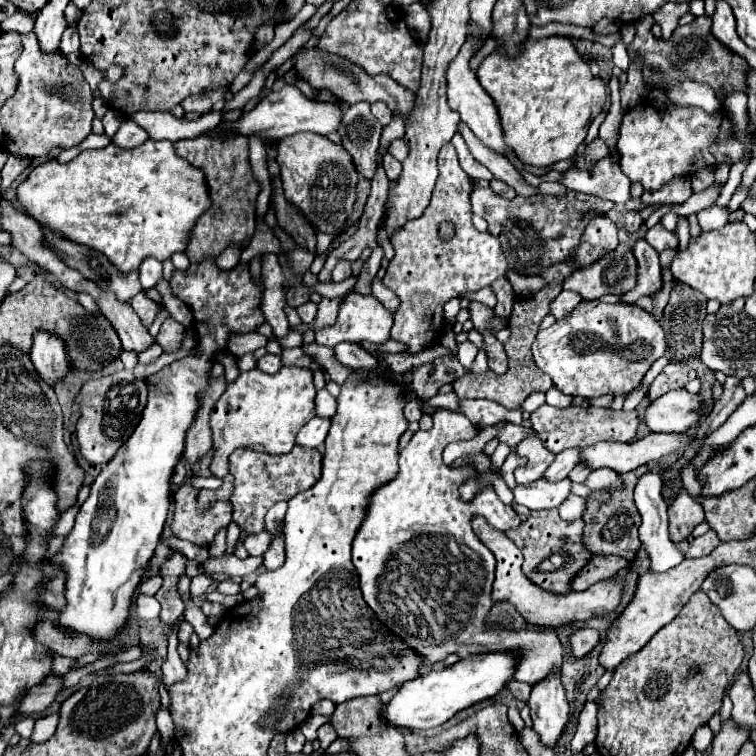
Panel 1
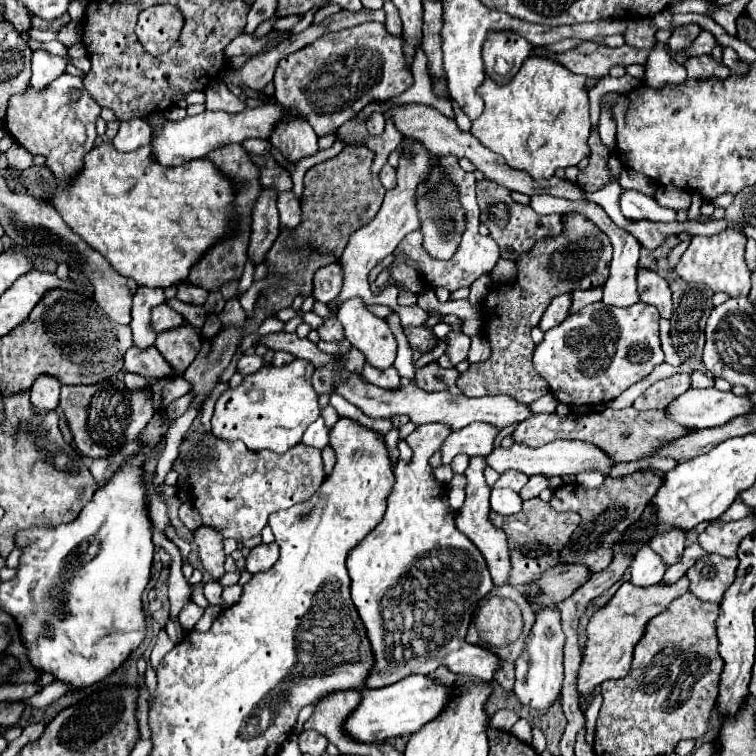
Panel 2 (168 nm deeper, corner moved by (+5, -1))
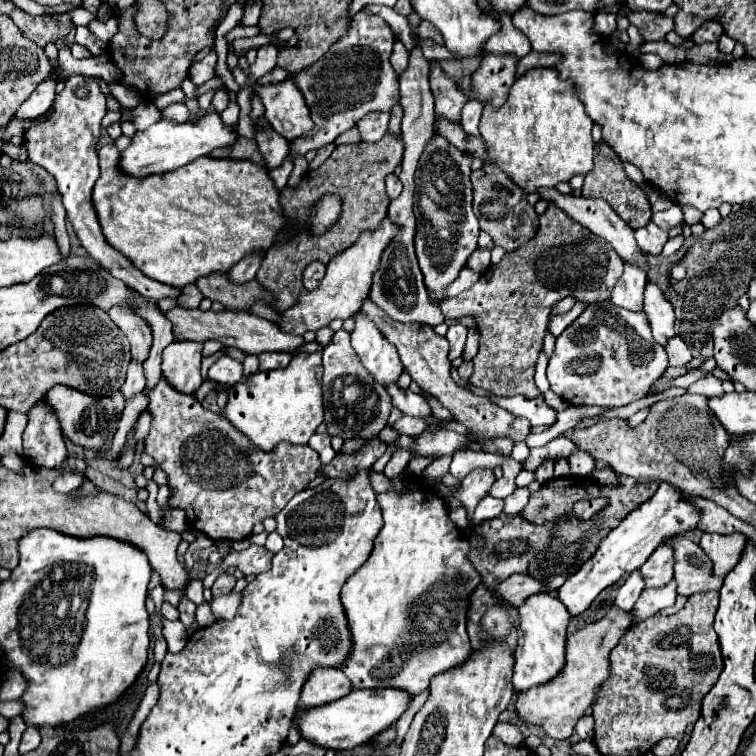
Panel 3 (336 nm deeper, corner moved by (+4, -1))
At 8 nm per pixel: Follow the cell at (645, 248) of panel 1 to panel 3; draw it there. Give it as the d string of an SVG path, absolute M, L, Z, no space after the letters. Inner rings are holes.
M651 280L645 286L645 308L643 310L647 312L647 318L651 322L653 338L661 346L665 346L665 342L675 336L675 330L673 330L675 314L673 314L671 302L665 298L661 288Z

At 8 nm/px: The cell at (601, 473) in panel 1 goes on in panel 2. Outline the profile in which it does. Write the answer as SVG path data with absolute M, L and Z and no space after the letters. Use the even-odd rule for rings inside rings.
M590 470L590 472L582 472L576 476L578 484L582 486L588 486L588 488L596 488L604 482L604 474L598 474L598 470Z

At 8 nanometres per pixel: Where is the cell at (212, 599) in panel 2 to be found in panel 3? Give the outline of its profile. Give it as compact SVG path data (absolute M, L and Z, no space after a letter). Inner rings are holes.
M251 544L243 552L229 552L218 568L204 577L203 586L211 588L219 574L226 572L229 566L239 568L245 576L267 572L271 568L271 560L273 560L273 552L269 552L265 546Z

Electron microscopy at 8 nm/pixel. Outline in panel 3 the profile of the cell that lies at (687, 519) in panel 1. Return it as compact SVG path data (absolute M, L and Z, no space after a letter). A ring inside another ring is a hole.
M667 544L659 546L649 556L649 560L641 566L641 572L645 576L645 586L647 588L657 588L657 586L667 584L673 578L673 564L675 564L673 548L667 546Z

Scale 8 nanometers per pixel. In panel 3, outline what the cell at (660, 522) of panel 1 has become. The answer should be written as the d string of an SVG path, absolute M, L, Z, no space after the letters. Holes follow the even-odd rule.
M635 570L629 574L629 578L625 580L625 584L619 588L619 594L615 598L617 606L621 606L623 610L631 610L639 598L639 594L643 592L645 582L643 582L643 574L641 570Z

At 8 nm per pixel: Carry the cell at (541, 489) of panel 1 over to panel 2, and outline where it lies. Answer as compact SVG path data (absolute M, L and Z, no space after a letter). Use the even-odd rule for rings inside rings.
M494 488L492 490L492 496L490 496L490 508L502 516L506 514L516 514L518 510L522 510L522 498L518 496L518 492L514 490L498 490Z

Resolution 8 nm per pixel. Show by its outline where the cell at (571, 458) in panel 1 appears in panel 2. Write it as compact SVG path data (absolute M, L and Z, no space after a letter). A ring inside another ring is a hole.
M530 476L526 486L518 494L520 494L522 500L530 500L530 498L536 498L544 488L548 488L548 478L546 476Z

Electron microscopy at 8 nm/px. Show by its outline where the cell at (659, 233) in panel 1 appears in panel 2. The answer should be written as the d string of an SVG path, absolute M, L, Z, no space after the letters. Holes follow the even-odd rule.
M724 230L714 236L694 236L688 250L676 264L676 274L688 284L706 284L714 292L728 292L730 296L748 296L750 274L744 260L746 236L738 230Z

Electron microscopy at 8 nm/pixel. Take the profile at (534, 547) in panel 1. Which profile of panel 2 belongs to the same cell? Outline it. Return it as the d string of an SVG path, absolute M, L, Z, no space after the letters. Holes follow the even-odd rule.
M532 498L526 500L522 504L522 510L518 514L510 514L510 516L500 516L490 512L490 520L496 528L506 532L508 538L508 546L510 546L510 562L512 562L512 570L510 570L510 586L524 586L530 584L534 580L538 580L538 574L546 568L552 568L556 564L560 564L560 548L570 540L572 532L578 528L580 524L580 516L576 512L556 512L554 508L550 508L546 502L542 502L540 498Z

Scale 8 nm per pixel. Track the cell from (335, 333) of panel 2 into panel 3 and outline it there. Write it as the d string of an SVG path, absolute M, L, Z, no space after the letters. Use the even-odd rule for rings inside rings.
M339 330L323 350L323 400L325 400L325 424L331 436L373 438L385 426L391 412L391 396L385 388L371 378L359 356L349 344L349 332Z

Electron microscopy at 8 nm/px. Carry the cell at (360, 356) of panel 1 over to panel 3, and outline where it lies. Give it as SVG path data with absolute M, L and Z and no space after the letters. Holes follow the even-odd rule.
M393 382L393 384L387 384L385 390L391 394L393 406L399 408L403 414L409 414L409 416L415 416L415 418L425 418L425 414L431 414L425 398L411 392L409 388L403 390L397 382Z

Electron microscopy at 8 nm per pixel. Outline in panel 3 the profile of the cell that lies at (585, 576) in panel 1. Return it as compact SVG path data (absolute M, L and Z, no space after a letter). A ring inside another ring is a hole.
M513 574L505 582L501 582L499 588L495 588L495 594L513 606L521 606L527 598L541 594L541 592L555 594L555 590L549 590L543 582L539 582L537 578L529 574Z

